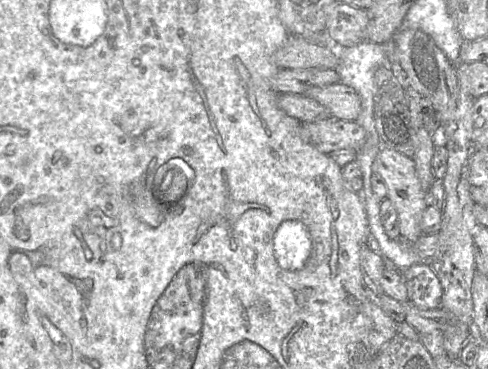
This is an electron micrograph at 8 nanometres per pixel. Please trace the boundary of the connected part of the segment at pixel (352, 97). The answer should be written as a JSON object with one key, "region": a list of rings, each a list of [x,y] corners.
{"region":[[[342,83],[314,86],[304,94],[329,109],[333,118],[356,121],[361,112],[361,99],[356,91]]]}

